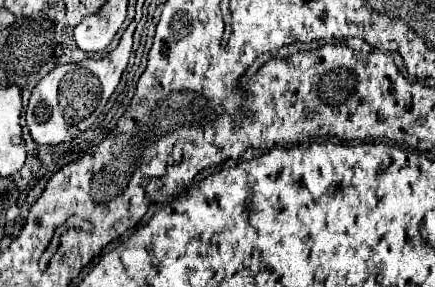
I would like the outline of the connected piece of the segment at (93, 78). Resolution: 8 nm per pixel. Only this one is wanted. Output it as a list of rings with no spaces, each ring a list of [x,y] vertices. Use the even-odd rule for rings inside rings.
[[[138,17],[124,31],[120,45],[108,55],[104,55],[102,59],[84,59],[80,63],[58,65],[46,77],[40,79],[26,107],[26,125],[30,129],[32,139],[38,145],[58,145],[62,141],[70,141],[96,121],[96,117],[102,113],[106,101],[114,93],[128,65],[136,23],[138,23]]]

